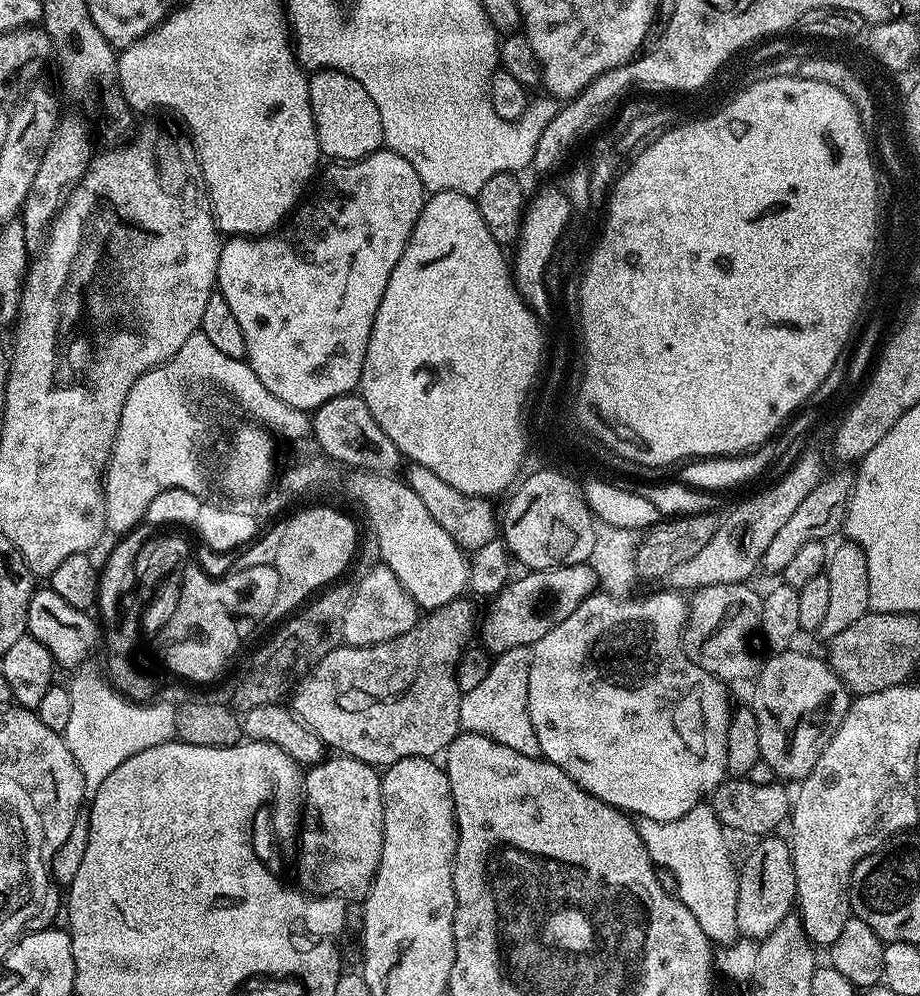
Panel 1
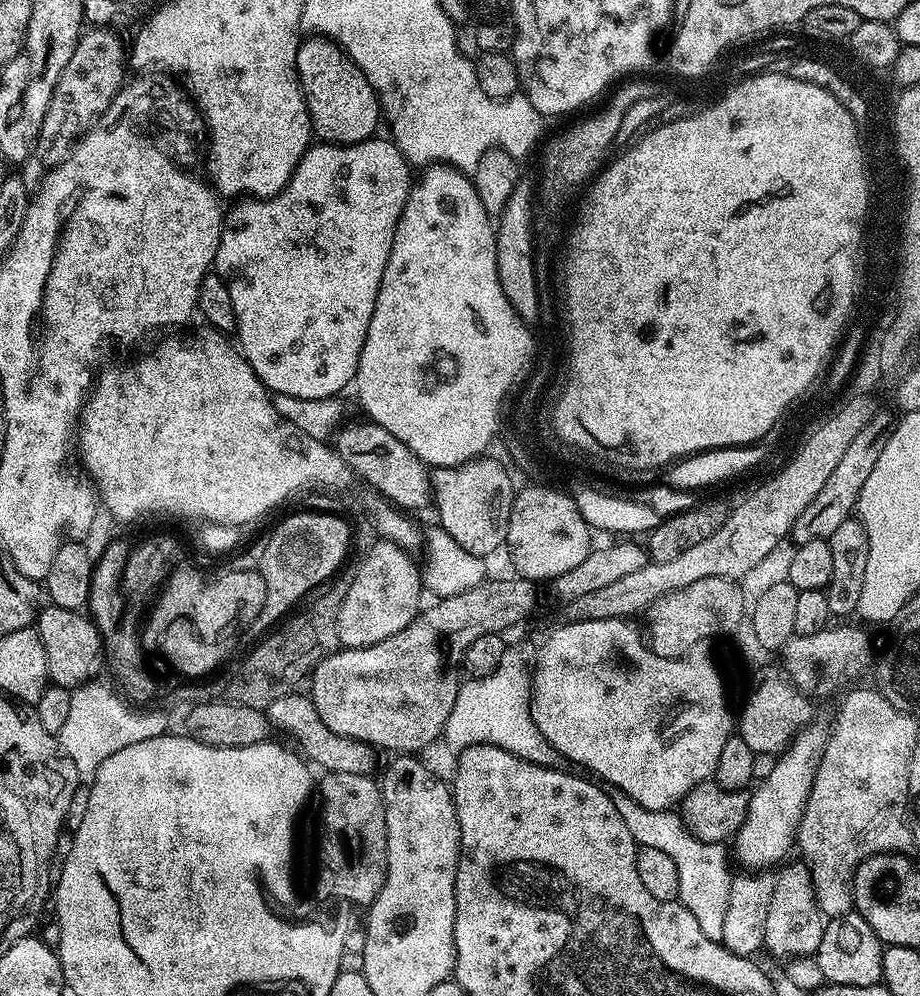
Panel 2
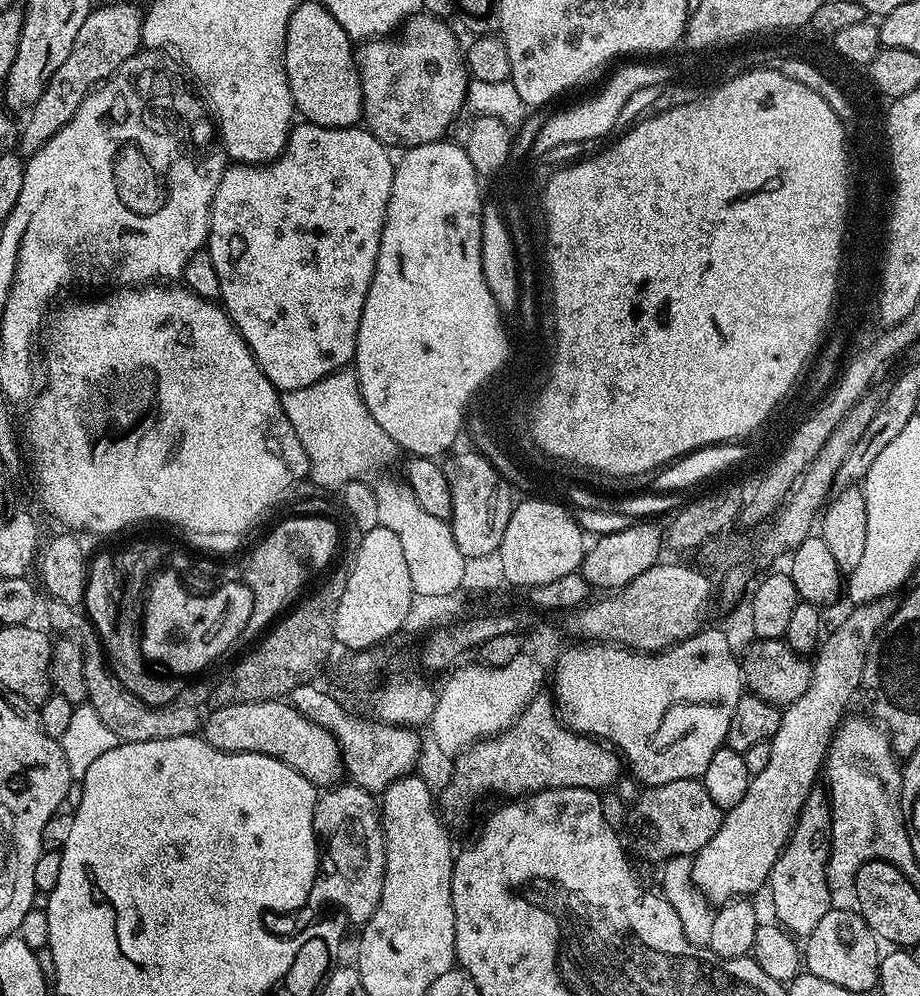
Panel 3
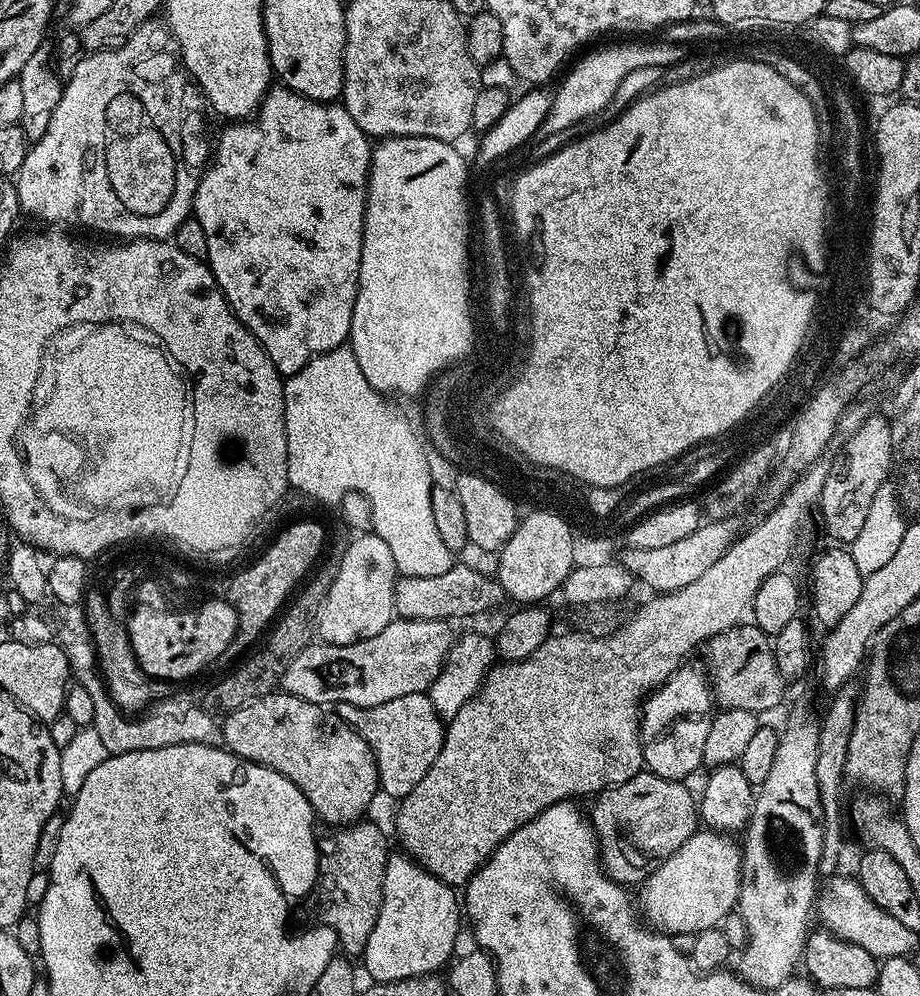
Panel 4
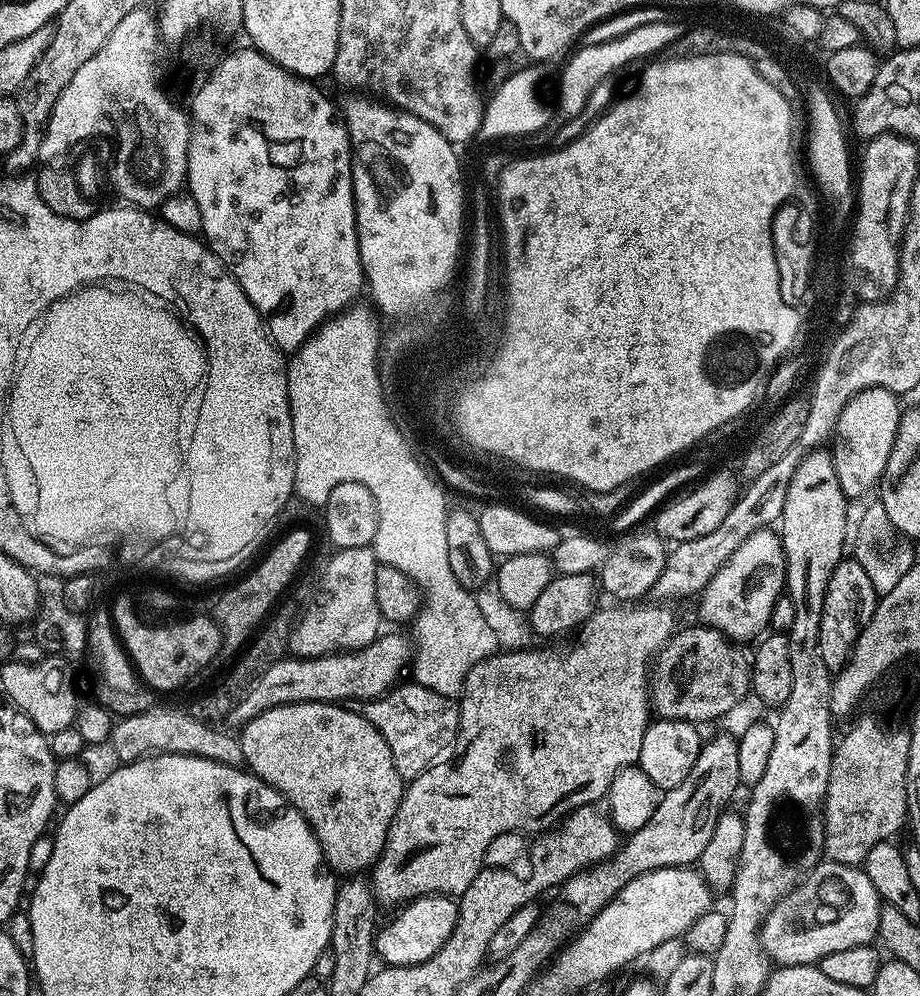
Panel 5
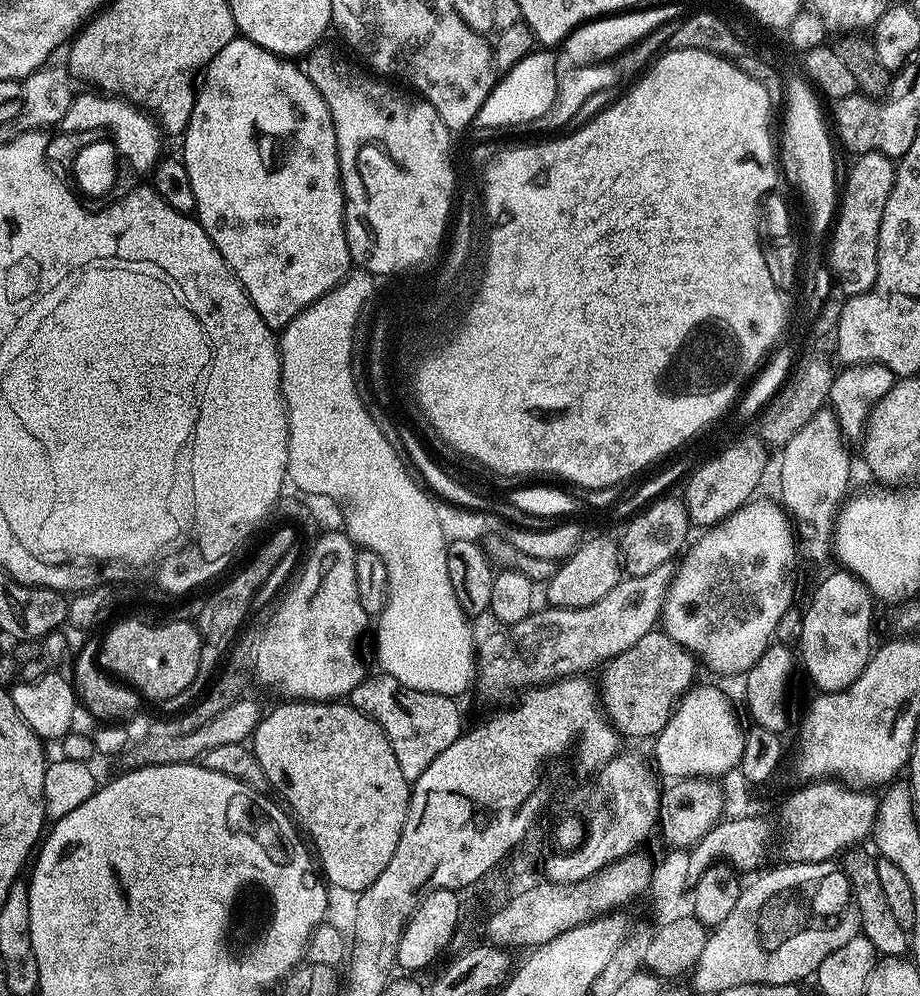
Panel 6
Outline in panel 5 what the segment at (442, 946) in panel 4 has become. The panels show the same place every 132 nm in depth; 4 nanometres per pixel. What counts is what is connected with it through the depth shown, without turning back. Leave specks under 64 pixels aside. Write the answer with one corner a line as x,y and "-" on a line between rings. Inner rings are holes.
433,894
418,896
407,901
399,909
400,912
388,925
381,927
376,933
376,956
384,959
385,965
417,964
426,962
450,938
450,930
454,930
457,901
451,896

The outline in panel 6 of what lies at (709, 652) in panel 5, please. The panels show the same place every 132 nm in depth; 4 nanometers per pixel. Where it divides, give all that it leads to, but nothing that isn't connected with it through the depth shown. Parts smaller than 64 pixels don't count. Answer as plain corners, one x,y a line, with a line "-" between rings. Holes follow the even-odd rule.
663,630
647,632
630,650
618,654
614,659
607,661
604,672
604,688
602,684
602,706
609,719
625,737
649,736
655,738
670,722
673,712
681,701
692,692
696,683
697,657
688,648
681,645
674,638
670,638

